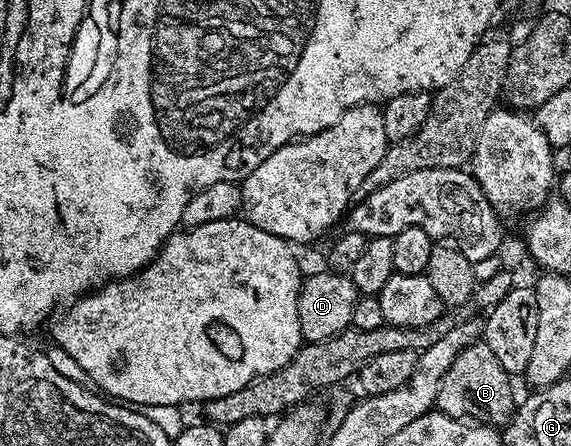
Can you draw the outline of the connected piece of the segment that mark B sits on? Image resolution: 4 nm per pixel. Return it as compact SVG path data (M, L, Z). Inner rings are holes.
M478 340L463 348L454 358L450 370L441 378L438 384L438 396L436 409L442 414L459 418L462 420L472 420L478 424L488 424L494 428L501 428L512 419L515 409L515 398L513 402L513 382L514 379L505 371L503 364L499 364L498 358L491 353L491 348L487 348L484 340Z

